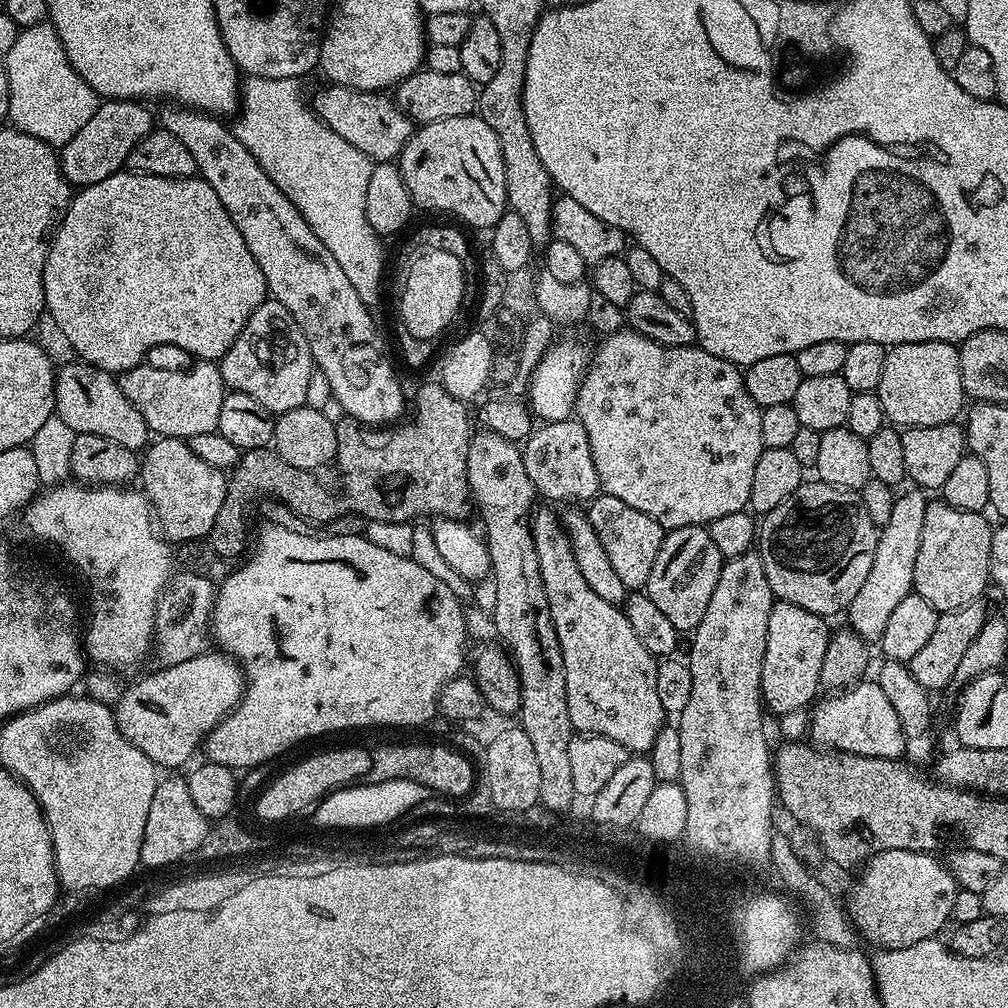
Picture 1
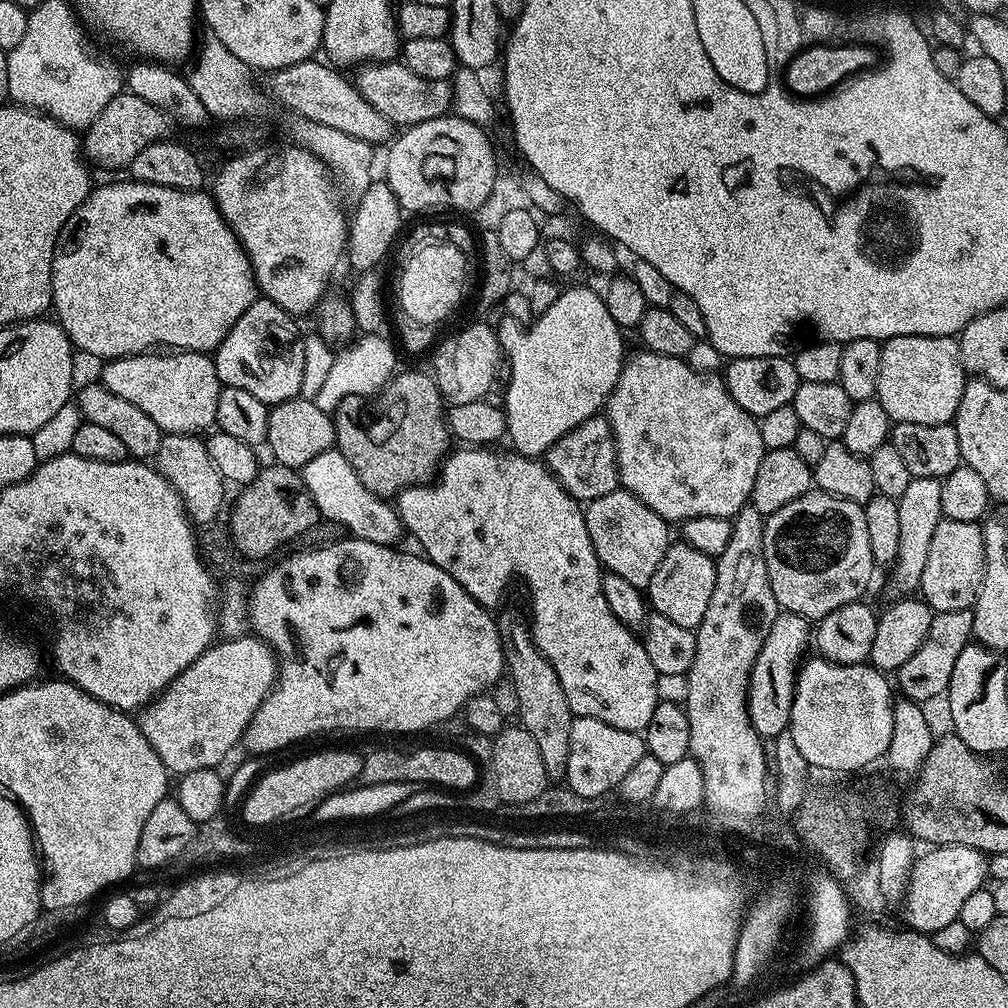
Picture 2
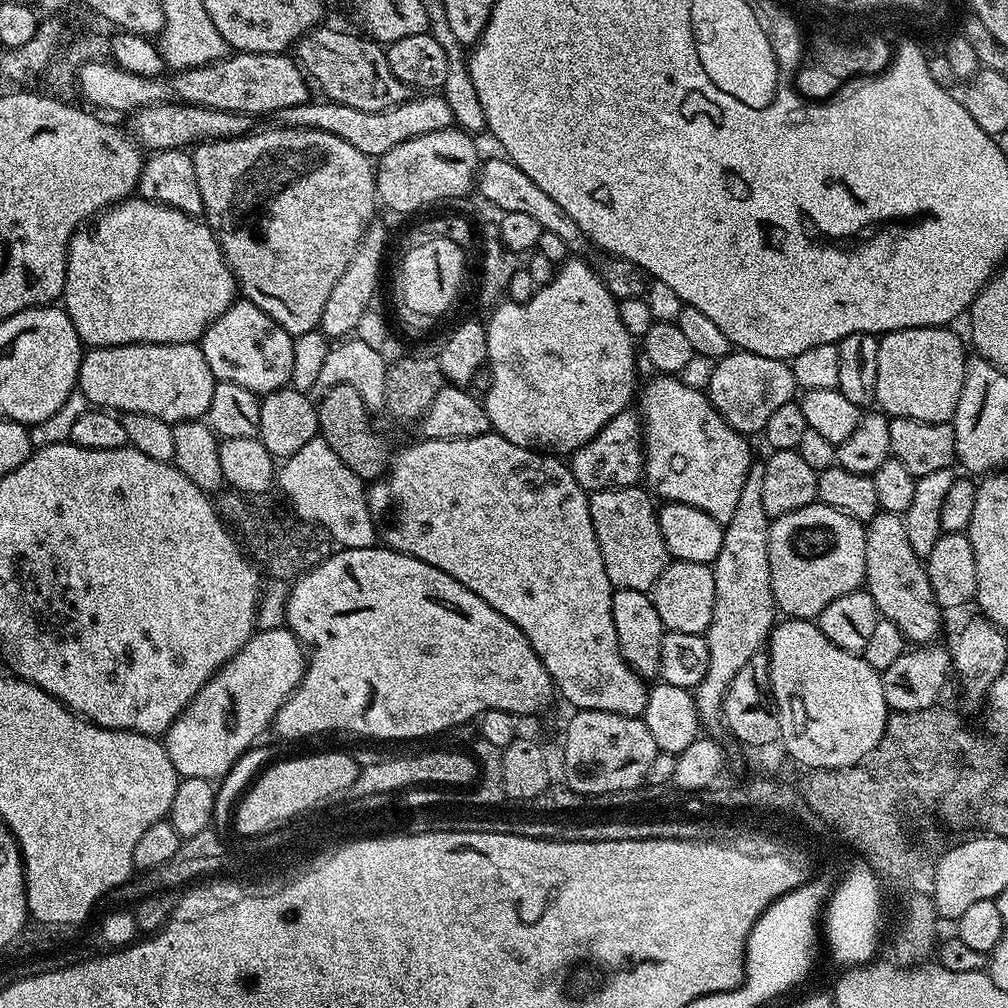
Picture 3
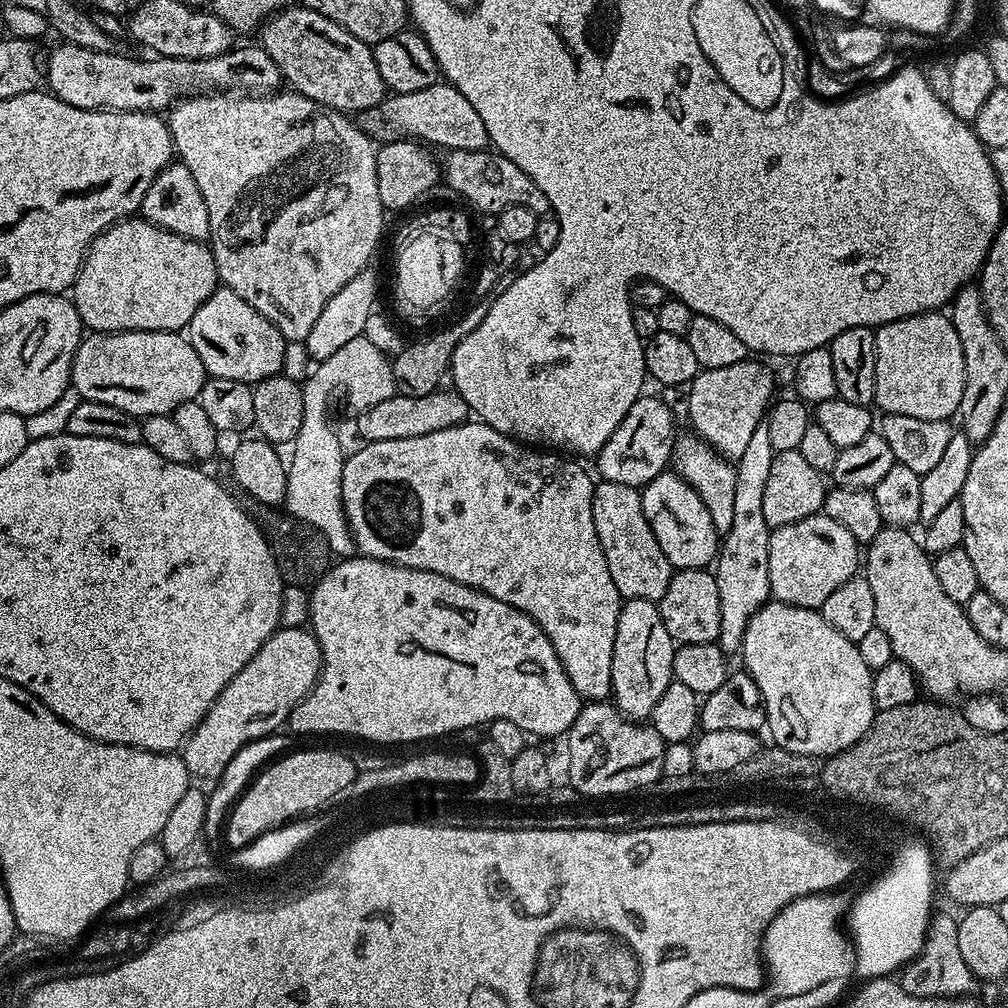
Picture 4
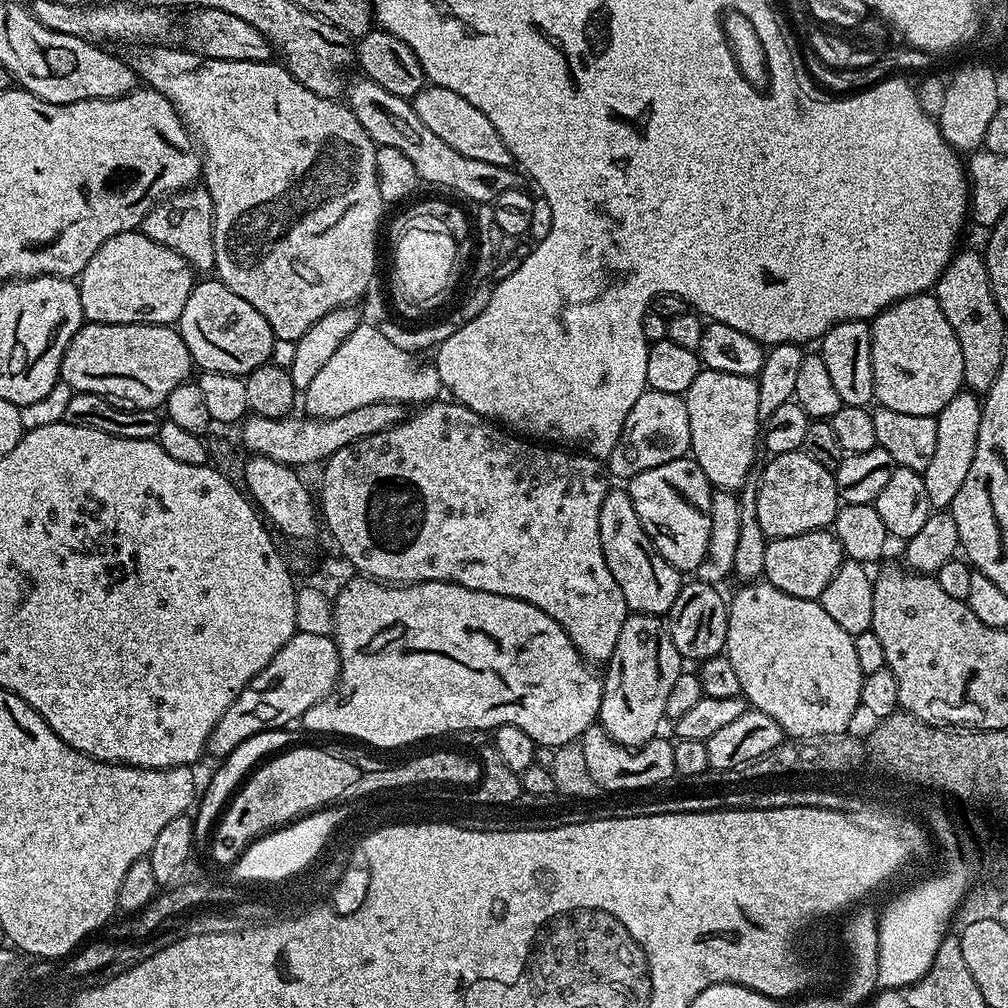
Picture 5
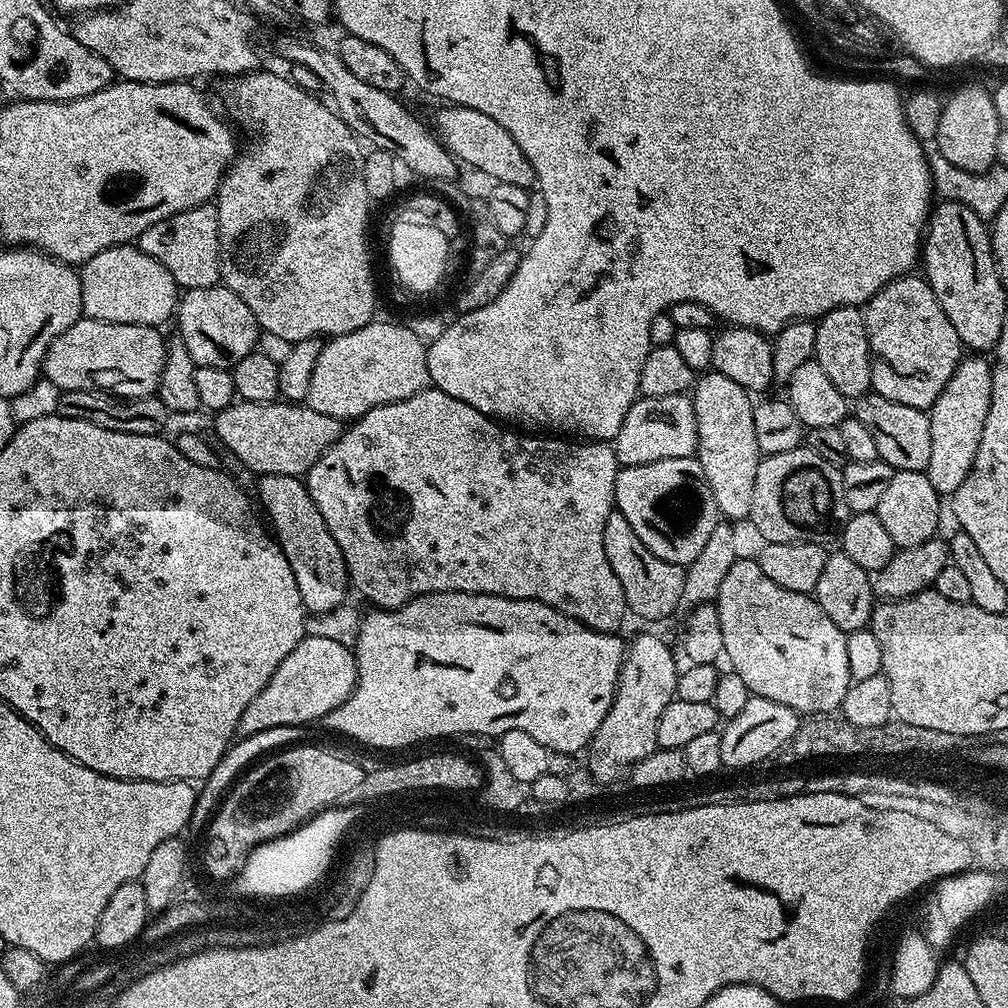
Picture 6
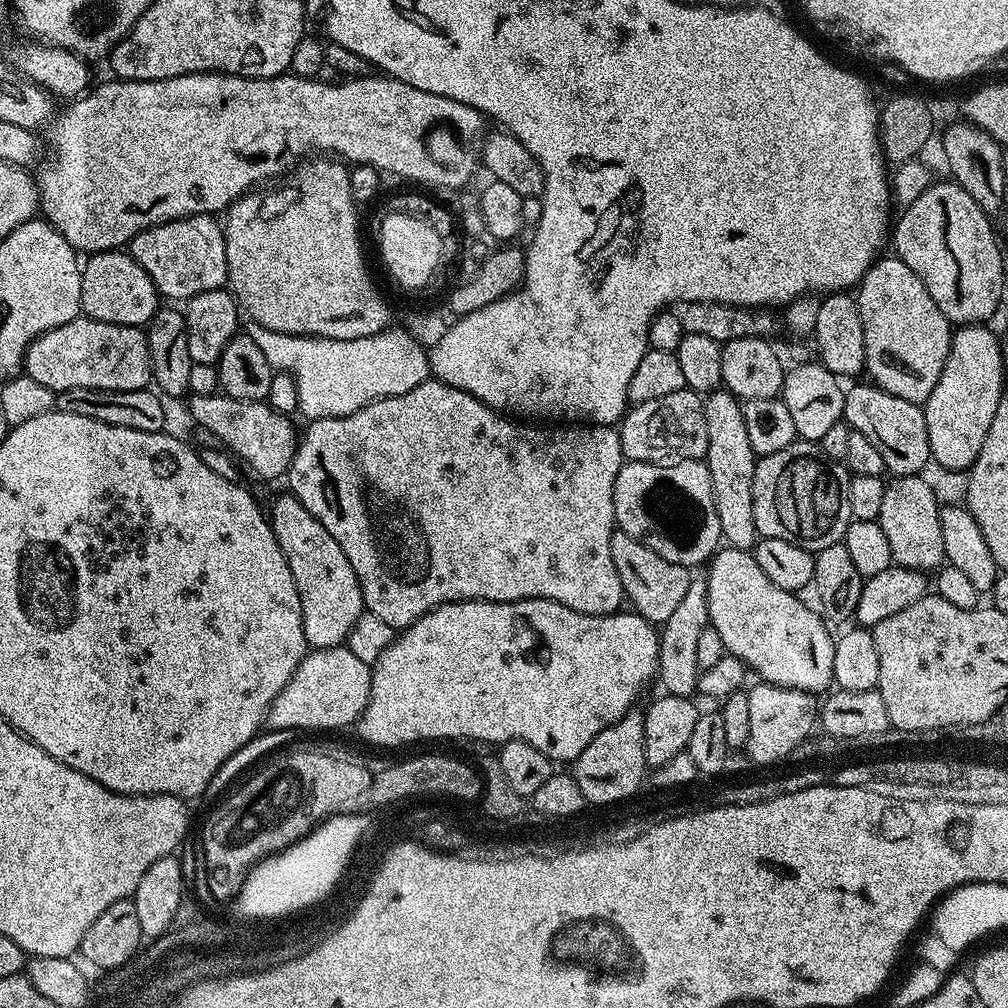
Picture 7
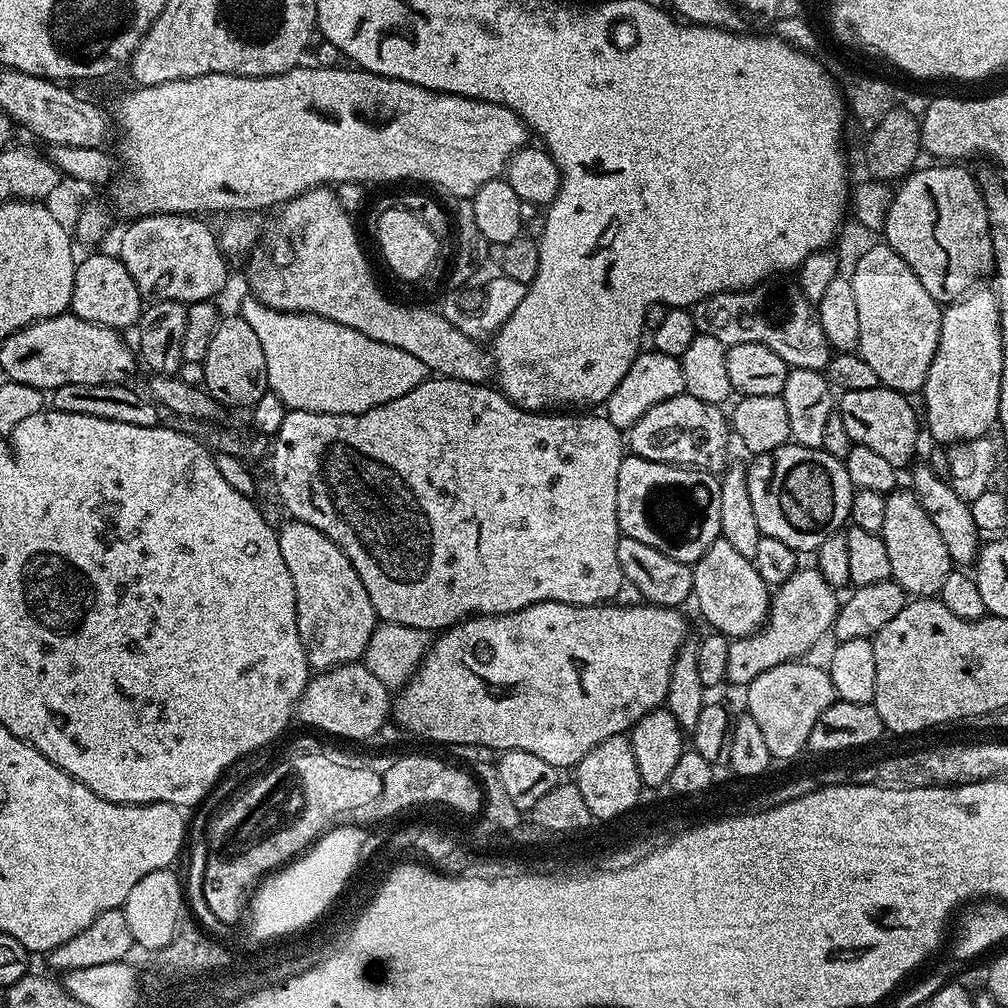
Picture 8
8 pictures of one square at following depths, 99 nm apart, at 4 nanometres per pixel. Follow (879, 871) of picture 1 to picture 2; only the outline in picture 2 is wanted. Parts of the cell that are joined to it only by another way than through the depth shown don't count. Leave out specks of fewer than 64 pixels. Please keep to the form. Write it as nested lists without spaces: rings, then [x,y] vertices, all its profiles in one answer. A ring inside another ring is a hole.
[[[949,844],[932,846],[927,851],[913,864],[902,901],[904,920],[908,923],[905,925],[917,934],[936,934],[932,932],[940,932],[951,924],[955,925],[960,919],[966,898],[970,898],[974,890],[985,887],[990,876],[989,857],[977,848]]]

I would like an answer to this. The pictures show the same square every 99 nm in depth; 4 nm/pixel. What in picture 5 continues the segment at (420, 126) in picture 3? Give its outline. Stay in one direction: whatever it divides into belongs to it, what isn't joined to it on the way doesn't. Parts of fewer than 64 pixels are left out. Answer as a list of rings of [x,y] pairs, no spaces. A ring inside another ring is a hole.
[[[426,86],[416,96],[410,100],[412,109],[422,118],[422,123],[438,134],[446,146],[454,146],[458,154],[466,154],[466,158],[478,158],[478,162],[492,162],[494,166],[509,167],[513,163],[510,150],[506,150],[506,142],[502,142],[502,137],[498,135],[498,130],[494,130],[494,125],[490,123],[490,118],[478,110],[478,106],[470,106],[462,94],[454,94],[454,90]]]

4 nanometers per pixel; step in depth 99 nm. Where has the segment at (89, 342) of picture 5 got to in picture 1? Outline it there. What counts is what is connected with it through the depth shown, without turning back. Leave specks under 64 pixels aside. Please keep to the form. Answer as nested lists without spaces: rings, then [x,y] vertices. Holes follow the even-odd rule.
[[[145,362],[128,372],[119,373],[118,379],[122,394],[126,394],[134,410],[138,410],[142,418],[146,418],[149,433],[157,437],[173,436],[179,440],[188,441],[192,436],[216,431],[218,413],[222,411],[222,398],[226,391],[224,379],[215,363],[196,362],[193,365],[193,368],[155,368],[151,362]]]

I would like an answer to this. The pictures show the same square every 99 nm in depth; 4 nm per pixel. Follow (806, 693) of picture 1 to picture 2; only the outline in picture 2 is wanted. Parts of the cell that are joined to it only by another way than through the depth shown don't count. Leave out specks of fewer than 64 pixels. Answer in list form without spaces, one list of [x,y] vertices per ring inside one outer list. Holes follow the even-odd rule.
[[[781,611],[774,618],[774,626],[770,626],[770,634],[766,634],[766,642],[762,642],[762,650],[758,650],[758,658],[748,679],[748,717],[761,738],[775,738],[782,731],[788,730],[792,699],[796,689],[796,673],[800,671],[800,665],[806,656],[804,651],[807,648],[810,648],[810,621],[793,612]]]

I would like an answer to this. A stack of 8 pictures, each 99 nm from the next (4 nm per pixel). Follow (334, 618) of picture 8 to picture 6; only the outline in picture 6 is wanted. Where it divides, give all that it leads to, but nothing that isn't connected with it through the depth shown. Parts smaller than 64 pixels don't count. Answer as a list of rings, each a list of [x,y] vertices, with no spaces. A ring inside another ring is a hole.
[[[270,474],[259,477],[254,492],[260,495],[259,507],[262,512],[264,507],[263,515],[266,520],[268,515],[267,523],[274,539],[286,554],[290,570],[294,570],[294,582],[298,582],[305,609],[319,614],[345,603],[347,596],[344,595],[350,592],[348,567],[342,558],[342,550],[338,550],[338,542],[334,542],[326,526],[326,518],[322,518],[322,510],[318,510],[314,498],[310,498],[307,483],[299,476]]]

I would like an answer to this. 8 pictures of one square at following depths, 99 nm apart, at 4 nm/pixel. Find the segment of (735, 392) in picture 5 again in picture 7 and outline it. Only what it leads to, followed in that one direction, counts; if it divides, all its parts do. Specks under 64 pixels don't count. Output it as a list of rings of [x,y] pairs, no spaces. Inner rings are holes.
[[[717,390],[704,400],[706,414],[706,438],[708,455],[706,463],[710,470],[714,502],[718,510],[721,537],[731,547],[751,549],[758,539],[754,522],[754,470],[756,469],[756,451],[750,446],[746,435],[746,418],[741,401],[727,390]]]

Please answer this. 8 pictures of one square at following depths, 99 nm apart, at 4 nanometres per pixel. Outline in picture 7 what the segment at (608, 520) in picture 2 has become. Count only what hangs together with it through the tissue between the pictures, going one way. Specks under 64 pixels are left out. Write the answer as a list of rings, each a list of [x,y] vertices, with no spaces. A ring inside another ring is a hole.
[[[619,530],[613,531],[610,538],[610,554],[614,558],[627,603],[642,618],[662,626],[666,618],[674,614],[674,609],[681,604],[682,598],[686,598],[686,590],[690,590],[690,582],[694,579],[693,573],[674,562],[666,562],[662,554],[654,554],[650,546]]]

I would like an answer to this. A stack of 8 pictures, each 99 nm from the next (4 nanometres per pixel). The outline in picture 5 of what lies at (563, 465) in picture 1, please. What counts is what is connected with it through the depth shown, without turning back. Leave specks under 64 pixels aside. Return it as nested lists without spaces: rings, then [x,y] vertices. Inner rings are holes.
[[[646,390],[638,398],[638,402],[634,402],[626,418],[626,426],[622,426],[618,446],[614,446],[614,450],[606,458],[606,468],[609,473],[612,471],[620,482],[627,482],[642,474],[642,470],[654,470],[654,466],[683,460],[689,452],[690,414],[686,414],[683,395]]]

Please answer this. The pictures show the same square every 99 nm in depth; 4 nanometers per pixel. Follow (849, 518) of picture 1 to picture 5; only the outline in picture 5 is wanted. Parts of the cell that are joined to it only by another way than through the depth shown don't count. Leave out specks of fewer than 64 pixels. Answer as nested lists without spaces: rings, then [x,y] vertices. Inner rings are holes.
[[[821,530],[794,534],[790,538],[769,539],[765,546],[763,579],[778,590],[794,598],[819,600],[822,590],[834,578],[834,574],[844,563],[846,557],[838,542],[835,531]]]

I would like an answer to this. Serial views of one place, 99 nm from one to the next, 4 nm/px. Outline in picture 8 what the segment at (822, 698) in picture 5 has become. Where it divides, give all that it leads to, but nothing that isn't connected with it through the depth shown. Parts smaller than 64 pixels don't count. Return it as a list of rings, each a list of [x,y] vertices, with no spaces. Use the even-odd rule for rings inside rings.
[[[723,538],[716,540],[710,546],[710,550],[706,550],[706,554],[702,554],[702,558],[697,560],[693,569],[692,577],[694,578],[694,601],[700,607],[700,612],[704,615],[704,620],[709,625],[709,629],[721,632],[723,636],[735,638],[738,636],[749,636],[751,632],[757,632],[764,627],[764,621],[768,619],[768,606],[770,603],[770,585],[762,578],[762,574],[758,574],[758,570],[753,566],[751,560],[747,560],[742,554],[738,554],[738,550],[734,550],[734,546],[730,546],[730,542],[726,542]]]

